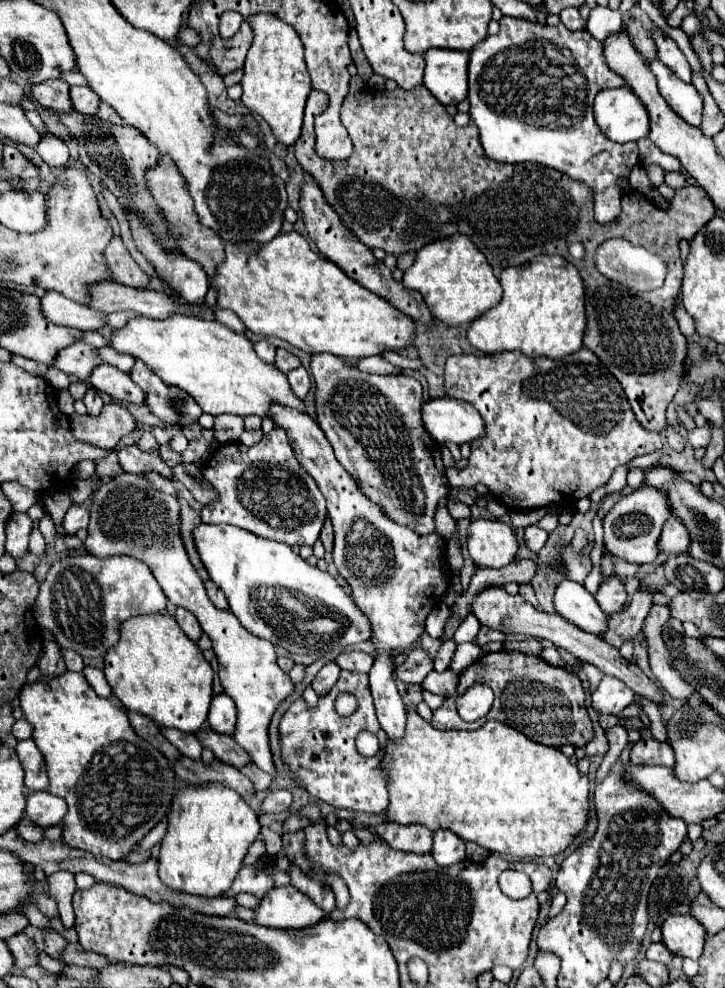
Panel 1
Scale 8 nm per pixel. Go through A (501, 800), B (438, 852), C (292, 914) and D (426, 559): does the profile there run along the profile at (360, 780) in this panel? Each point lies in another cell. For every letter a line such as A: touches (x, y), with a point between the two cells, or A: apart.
A: touches (388, 783)
B: apart
C: apart
D: touches (372, 699)

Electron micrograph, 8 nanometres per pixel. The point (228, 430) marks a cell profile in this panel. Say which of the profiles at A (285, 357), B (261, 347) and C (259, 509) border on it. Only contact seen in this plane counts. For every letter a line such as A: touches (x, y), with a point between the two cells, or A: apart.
A: apart
B: apart
C: touches (228, 442)

